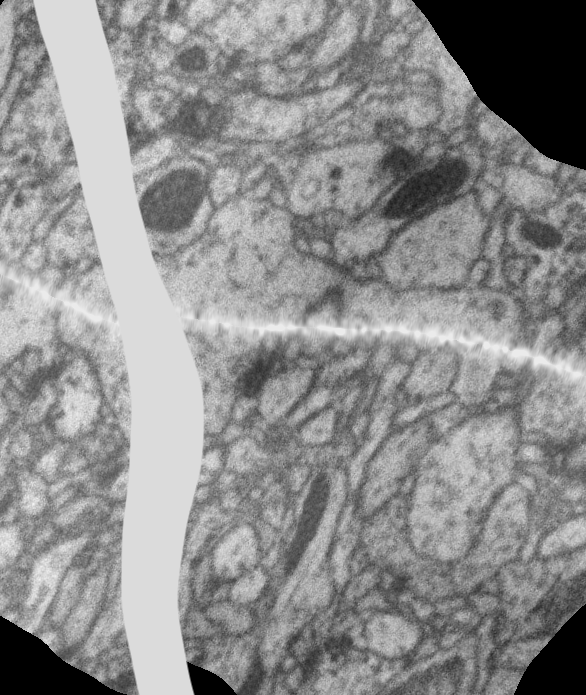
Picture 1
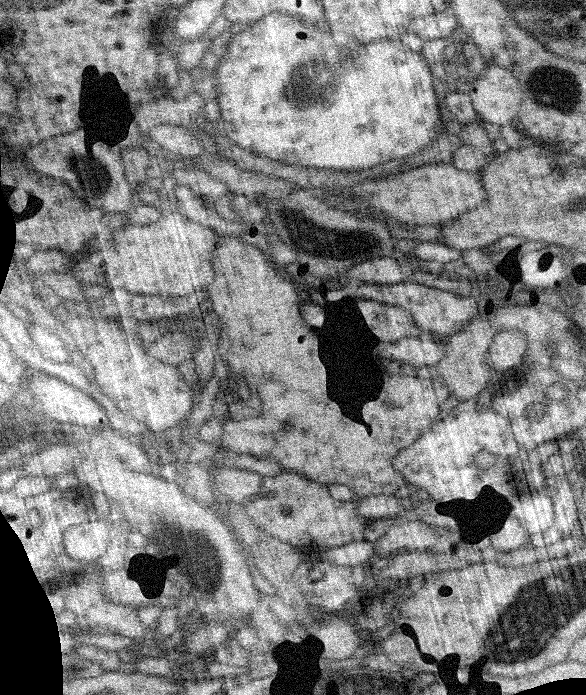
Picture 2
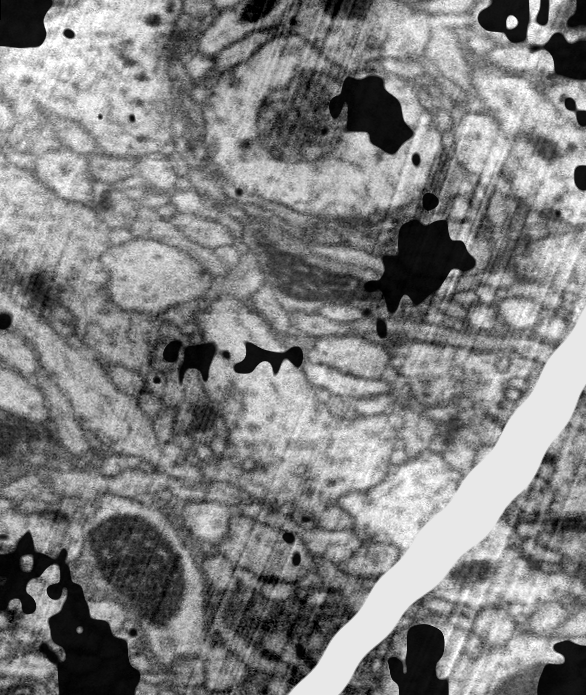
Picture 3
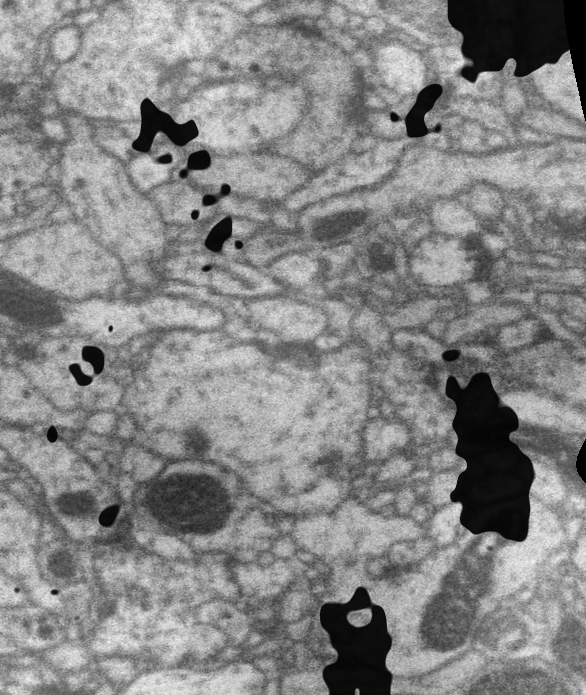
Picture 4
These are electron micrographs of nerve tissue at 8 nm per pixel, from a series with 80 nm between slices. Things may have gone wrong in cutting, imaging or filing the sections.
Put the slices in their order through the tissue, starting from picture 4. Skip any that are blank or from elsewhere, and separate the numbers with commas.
4, 1, 2, 3

